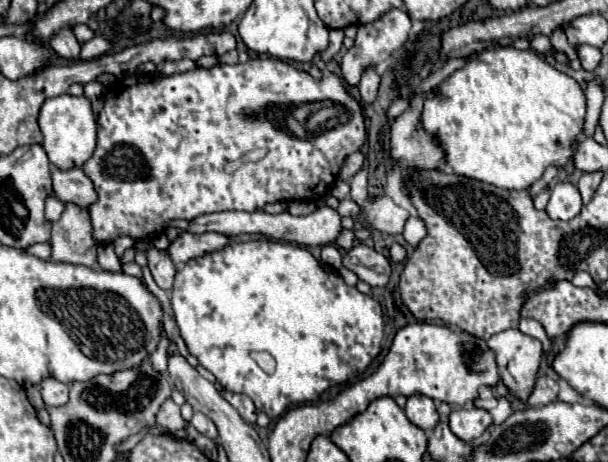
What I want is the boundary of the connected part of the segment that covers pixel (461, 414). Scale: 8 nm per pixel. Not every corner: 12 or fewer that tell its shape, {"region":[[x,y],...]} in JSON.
{"region":[[452,409],[450,429],[462,441],[490,425],[484,409]]}

